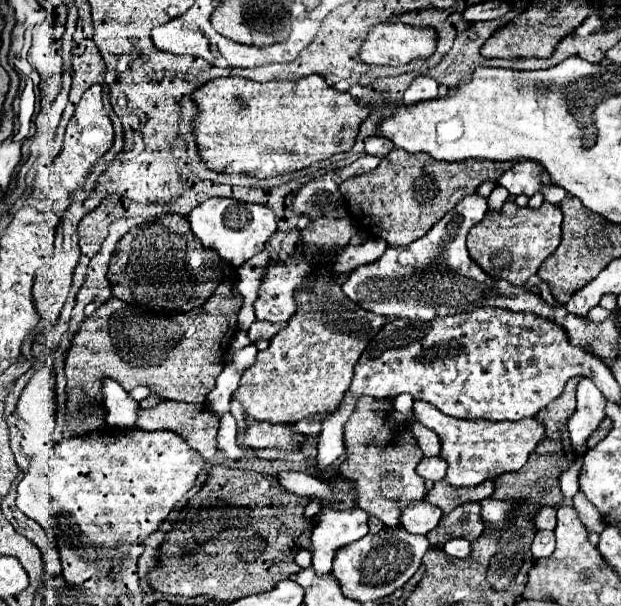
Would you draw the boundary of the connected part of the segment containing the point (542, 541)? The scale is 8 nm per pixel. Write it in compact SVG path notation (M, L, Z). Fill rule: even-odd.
M539 531L535 535L535 541L531 545L531 553L535 559L539 557L549 557L555 549L555 533L553 531Z

